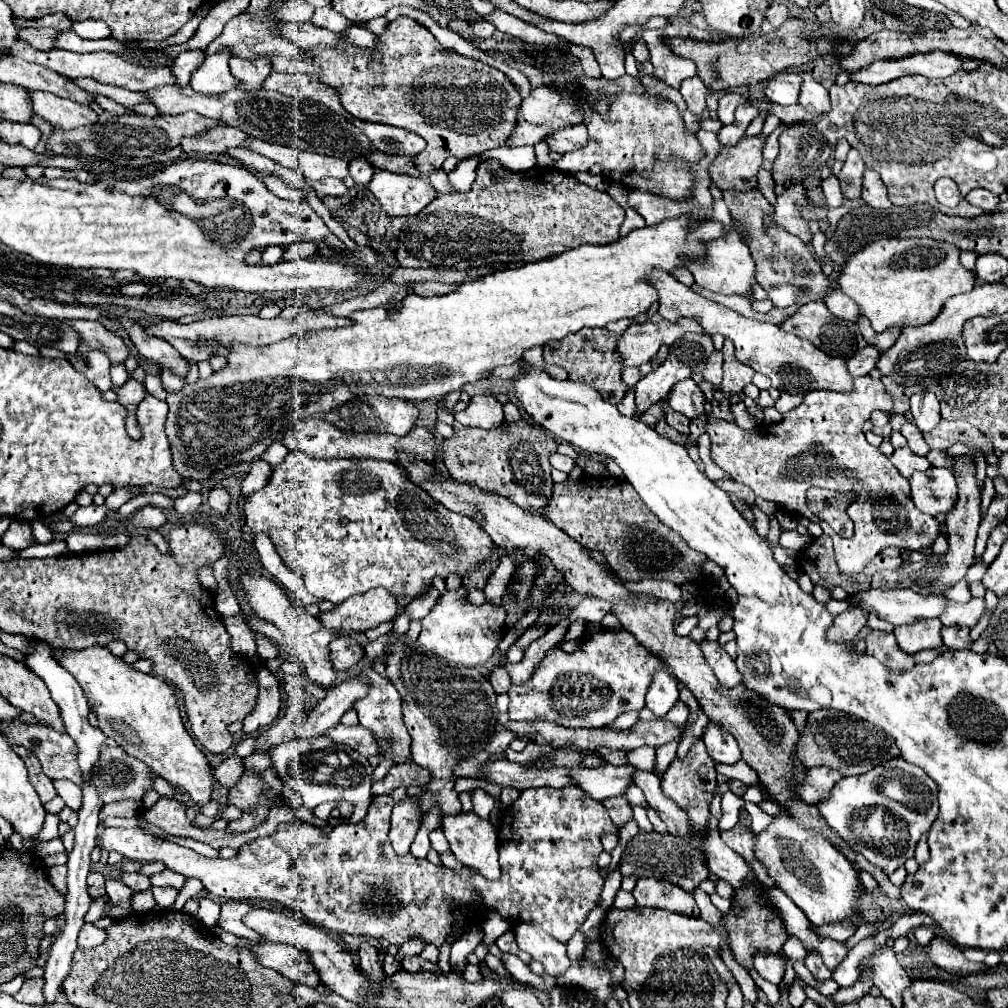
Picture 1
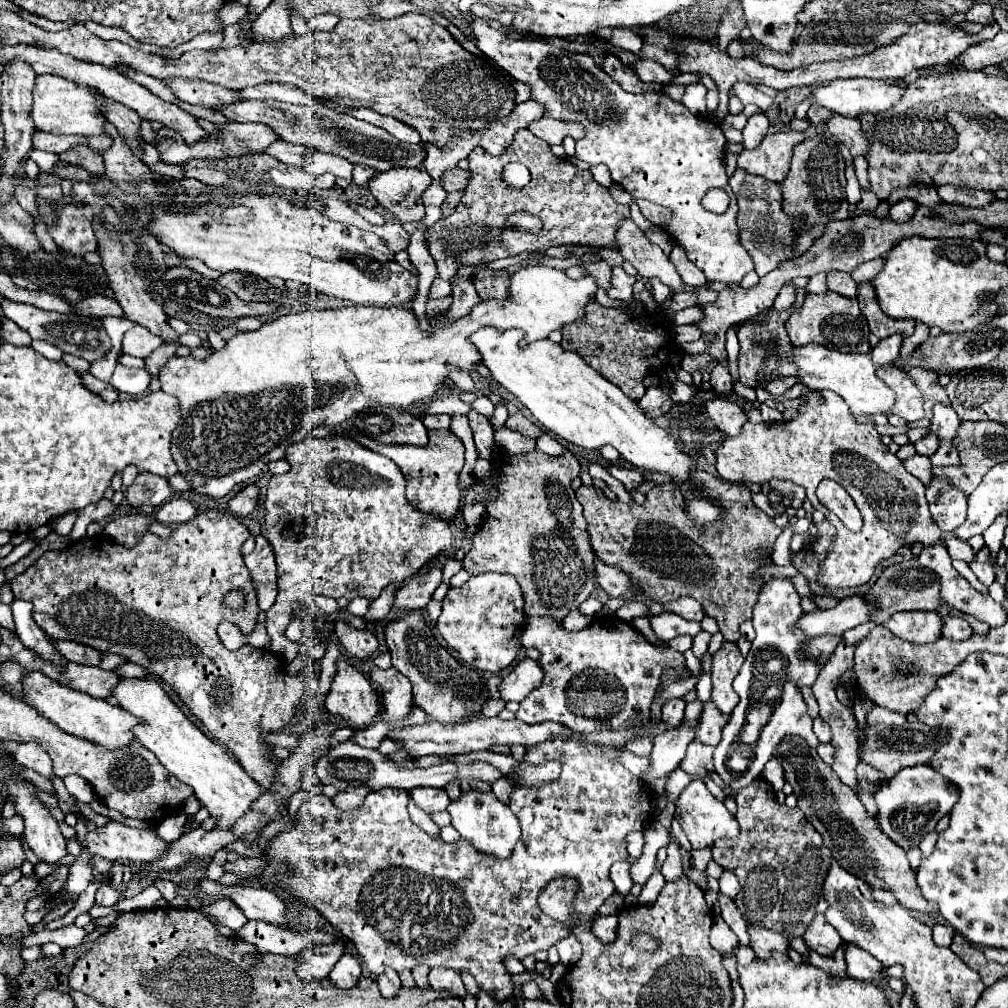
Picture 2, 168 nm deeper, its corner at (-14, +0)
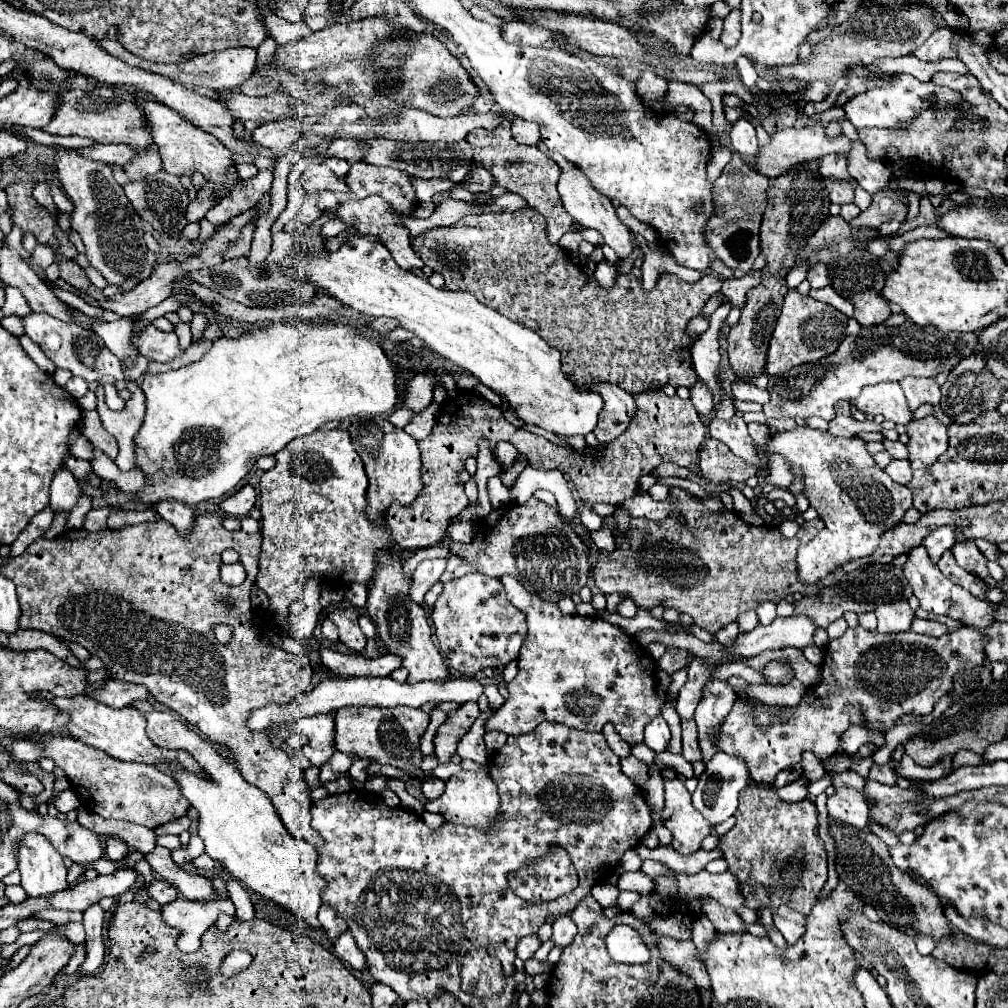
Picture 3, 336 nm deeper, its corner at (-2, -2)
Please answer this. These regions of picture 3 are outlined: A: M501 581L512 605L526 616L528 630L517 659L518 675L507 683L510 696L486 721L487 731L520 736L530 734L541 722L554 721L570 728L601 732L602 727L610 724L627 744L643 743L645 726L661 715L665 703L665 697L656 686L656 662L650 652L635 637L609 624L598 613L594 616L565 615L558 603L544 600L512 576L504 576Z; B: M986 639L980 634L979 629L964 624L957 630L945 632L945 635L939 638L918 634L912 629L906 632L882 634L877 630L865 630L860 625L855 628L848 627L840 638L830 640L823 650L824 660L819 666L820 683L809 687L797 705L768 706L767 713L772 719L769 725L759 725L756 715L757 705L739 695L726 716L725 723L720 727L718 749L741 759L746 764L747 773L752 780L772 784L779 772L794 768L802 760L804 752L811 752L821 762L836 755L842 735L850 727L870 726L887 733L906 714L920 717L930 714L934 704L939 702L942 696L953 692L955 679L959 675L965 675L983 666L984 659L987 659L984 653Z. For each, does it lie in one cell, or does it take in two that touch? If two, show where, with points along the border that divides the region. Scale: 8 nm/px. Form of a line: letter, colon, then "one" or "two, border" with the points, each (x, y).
A: one
B: one

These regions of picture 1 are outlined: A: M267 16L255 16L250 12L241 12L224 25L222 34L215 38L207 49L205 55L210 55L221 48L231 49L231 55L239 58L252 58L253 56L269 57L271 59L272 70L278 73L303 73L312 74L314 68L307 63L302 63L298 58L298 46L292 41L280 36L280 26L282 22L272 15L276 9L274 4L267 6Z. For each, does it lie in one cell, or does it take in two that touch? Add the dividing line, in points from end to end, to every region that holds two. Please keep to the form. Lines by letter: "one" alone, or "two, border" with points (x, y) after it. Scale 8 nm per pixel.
A: one

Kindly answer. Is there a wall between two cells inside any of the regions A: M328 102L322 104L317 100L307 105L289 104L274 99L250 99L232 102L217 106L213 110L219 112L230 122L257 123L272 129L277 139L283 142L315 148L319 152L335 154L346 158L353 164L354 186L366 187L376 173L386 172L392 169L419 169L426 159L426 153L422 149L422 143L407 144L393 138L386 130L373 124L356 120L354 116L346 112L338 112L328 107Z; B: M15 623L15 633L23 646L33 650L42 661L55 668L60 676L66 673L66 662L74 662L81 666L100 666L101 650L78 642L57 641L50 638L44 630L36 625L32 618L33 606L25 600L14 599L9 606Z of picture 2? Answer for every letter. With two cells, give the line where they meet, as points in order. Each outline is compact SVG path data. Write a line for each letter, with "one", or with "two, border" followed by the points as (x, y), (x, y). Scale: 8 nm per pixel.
A: two, border (353, 165), (370, 165), (377, 172)
B: two, border (53, 640), (57, 650), (67, 660)

